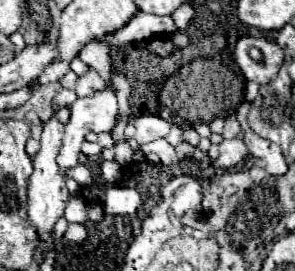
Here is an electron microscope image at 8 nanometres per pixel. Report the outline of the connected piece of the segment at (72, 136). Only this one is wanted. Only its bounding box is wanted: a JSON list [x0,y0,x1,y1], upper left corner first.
[57,90,117,194]

